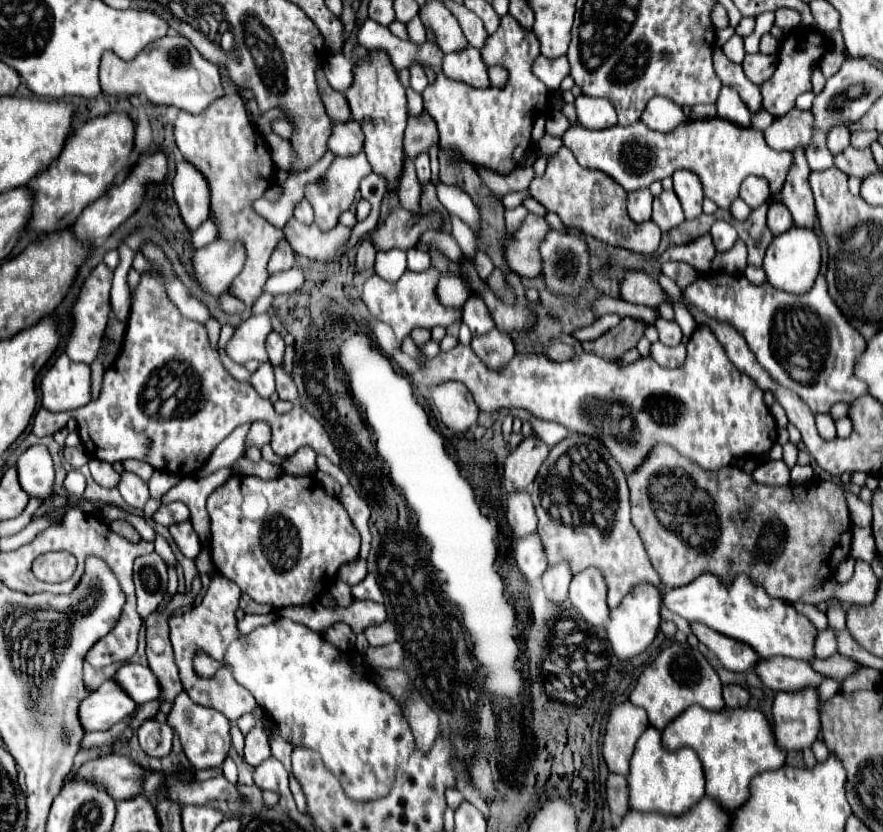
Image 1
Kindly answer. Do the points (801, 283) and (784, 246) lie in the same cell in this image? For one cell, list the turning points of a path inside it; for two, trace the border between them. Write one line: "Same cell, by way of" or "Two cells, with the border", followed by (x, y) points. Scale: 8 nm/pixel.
Same cell, by way of (793, 265)

